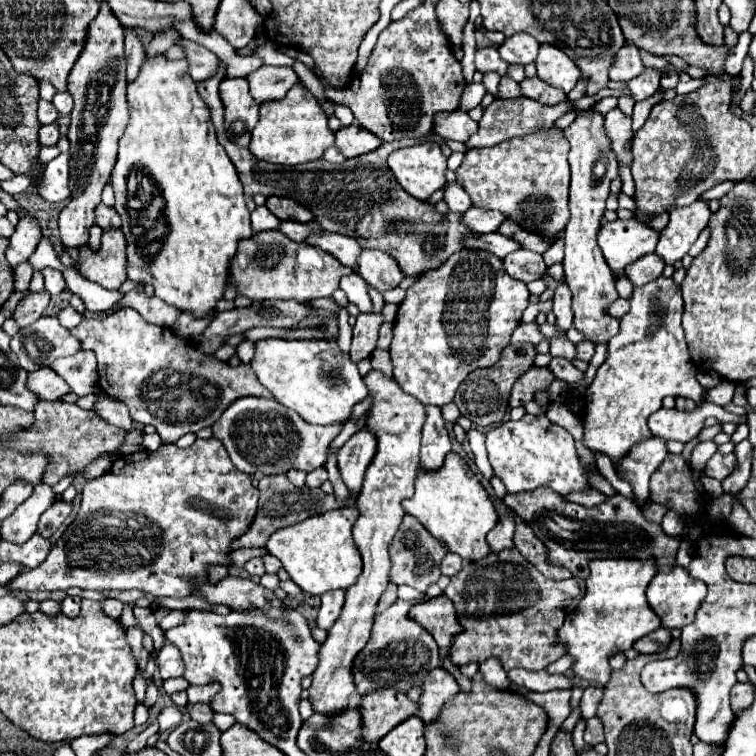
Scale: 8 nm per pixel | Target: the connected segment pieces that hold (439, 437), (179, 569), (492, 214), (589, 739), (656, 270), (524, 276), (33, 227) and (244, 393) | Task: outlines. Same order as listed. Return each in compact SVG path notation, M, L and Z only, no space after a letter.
M426 405L426 423L422 429L422 449L420 449L420 469L436 471L444 465L444 457L450 453L450 437L444 427L440 407Z
M214 437L212 439L196 439L186 449L180 449L176 445L160 445L156 451L142 449L142 451L132 453L132 455L122 455L112 463L112 467L104 475L100 475L98 479L92 479L84 485L78 515L68 525L64 535L52 545L46 561L40 563L36 569L22 571L8 585L12 589L12 595L18 595L18 593L28 593L28 591L68 591L70 587L94 589L94 591L104 591L104 589L106 591L126 591L128 583L148 583L146 591L150 595L156 595L156 597L188 597L192 593L192 583L194 581L196 583L208 581L208 567L210 565L226 565L226 567L232 565L232 559L230 559L230 553L234 551L232 541L234 541L234 537L244 535L244 529L248 529L248 525L252 525L252 517L256 517L256 509L258 509L258 489L250 483L250 477L246 473L240 473L232 465L226 449Z
M470 207L464 213L464 223L476 233L494 233L504 223L504 219L506 217L500 211L490 211L480 207Z
M592 717L586 721L586 733L584 733L584 741L588 745L598 745L604 741L604 725L598 717Z
M650 253L650 255L640 257L640 261L634 261L632 265L628 265L624 269L624 273L632 281L634 287L642 287L642 285L658 279L662 275L662 271L664 271L664 265L666 263L662 261L660 255Z
M522 249L522 251L510 253L504 259L504 269L508 271L510 277L524 281L524 283L530 283L534 279L542 279L542 275L546 271L546 263L540 253Z
M28 211L20 213L20 223L10 237L10 245L6 249L6 259L10 267L16 267L18 263L24 263L36 249L38 241L42 237L42 229L38 225L38 219L28 215Z
M118 309L106 319L84 319L78 327L70 331L78 341L80 349L94 351L98 359L98 383L102 391L118 401L122 401L130 409L130 417L136 423L152 425L164 443L176 443L186 433L196 433L204 427L210 427L220 419L224 409L240 397L264 397L274 399L268 389L264 389L252 373L250 365L240 363L238 367L230 367L224 361L218 361L212 355L204 355L194 345L178 335L174 335L166 327L158 327L148 323L138 311L134 309Z

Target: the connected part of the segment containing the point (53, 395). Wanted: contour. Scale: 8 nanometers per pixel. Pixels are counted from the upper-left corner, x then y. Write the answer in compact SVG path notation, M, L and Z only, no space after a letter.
M50 367L28 373L28 389L32 389L32 393L46 401L56 401L70 393L66 381L60 375L56 375Z

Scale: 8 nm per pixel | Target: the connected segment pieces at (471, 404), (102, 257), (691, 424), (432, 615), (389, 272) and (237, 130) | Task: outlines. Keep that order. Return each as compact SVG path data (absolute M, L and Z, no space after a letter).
M508 345L504 349L500 361L494 367L476 369L476 373L470 373L454 397L454 403L458 405L460 413L478 427L488 427L488 425L500 423L508 409L508 397L510 397L512 385L516 383L520 373L524 373L524 369L530 369L534 365L536 355L538 355L536 345Z
M120 229L106 231L102 235L102 247L94 253L90 247L78 249L80 273L106 287L118 289L126 281L126 241Z
M702 403L694 411L678 411L678 409L658 409L650 419L648 427L656 437L674 439L680 443L688 443L690 439L698 437L704 427L706 417L714 415L720 423L747 423L746 417L741 417L724 411L716 403Z
M444 595L426 599L422 603L416 603L410 609L410 617L414 621L418 621L420 625L424 625L428 629L428 633L436 639L436 643L440 647L442 667L456 677L458 685L464 691L468 691L470 679L460 673L458 665L452 665L452 661L448 661L448 653L446 653L448 647L452 647L452 637L460 631L460 623L456 621L456 609L454 609L452 601L448 601L448 597L444 597Z
M362 249L360 261L356 263L356 273L360 273L360 277L374 285L380 293L398 287L398 283L404 279L396 261L378 249Z
M244 77L224 79L220 83L220 99L226 109L224 125L228 139L246 147L250 143L250 133L258 123L260 109L248 91L248 81Z

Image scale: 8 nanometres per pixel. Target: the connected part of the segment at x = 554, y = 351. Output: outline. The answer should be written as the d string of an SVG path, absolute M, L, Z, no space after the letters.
M560 331L560 335L552 339L552 343L550 343L550 355L552 355L552 357L564 357L564 359L568 359L568 361L574 361L574 359L576 359L574 343L570 343L570 341L566 339L566 333Z

